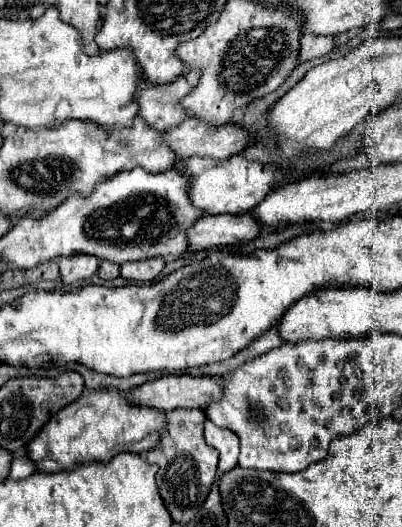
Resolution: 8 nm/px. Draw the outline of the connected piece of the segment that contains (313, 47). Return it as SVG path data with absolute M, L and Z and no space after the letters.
M304 36L302 48L300 48L300 62L322 58L334 50L334 36Z

